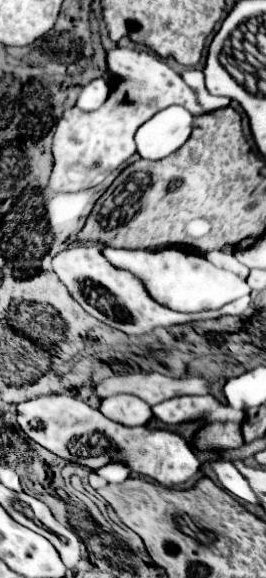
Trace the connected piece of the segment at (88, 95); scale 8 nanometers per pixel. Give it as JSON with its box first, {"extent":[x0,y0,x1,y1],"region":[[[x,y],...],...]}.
{"extent":[76,78,110,109],"region":[[[97,78],[90,85],[84,87],[84,91],[78,97],[76,107],[80,109],[98,109],[98,105],[102,105],[110,95],[110,87],[103,78]]]}

